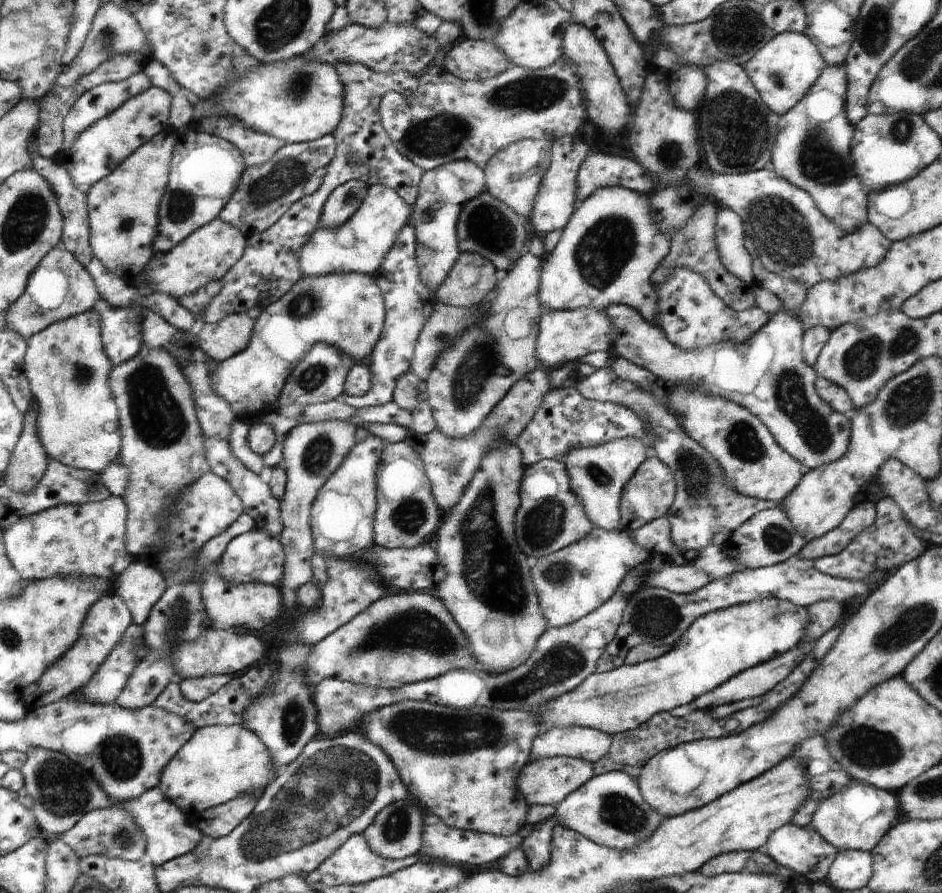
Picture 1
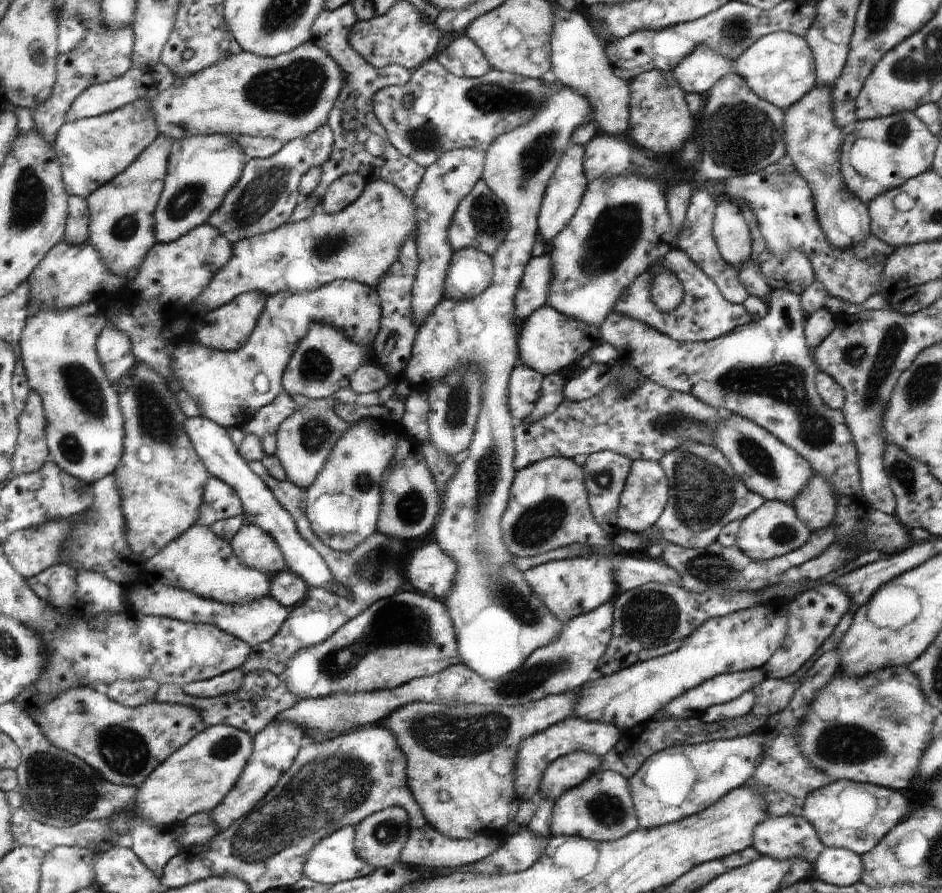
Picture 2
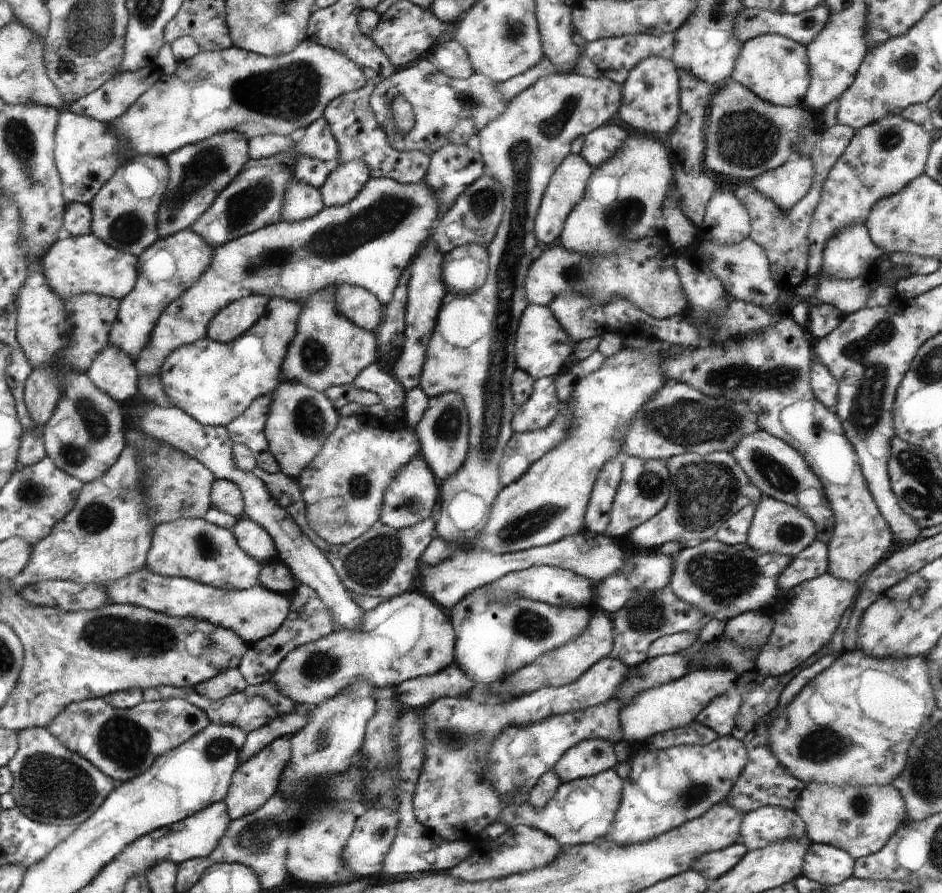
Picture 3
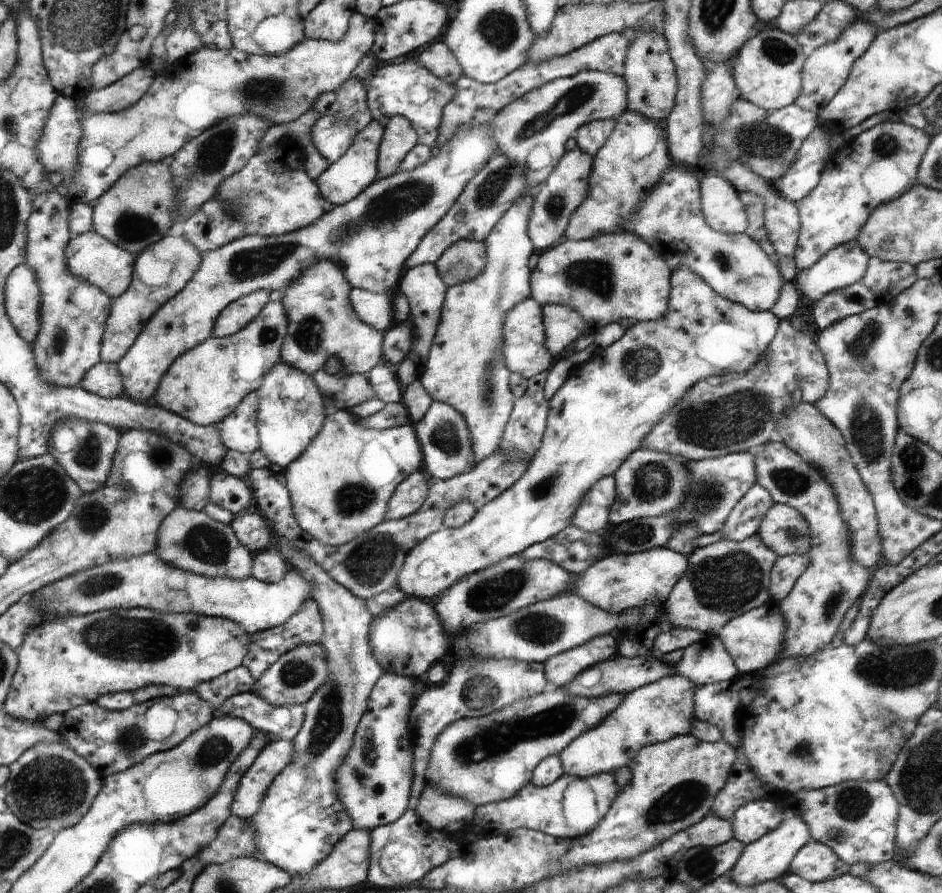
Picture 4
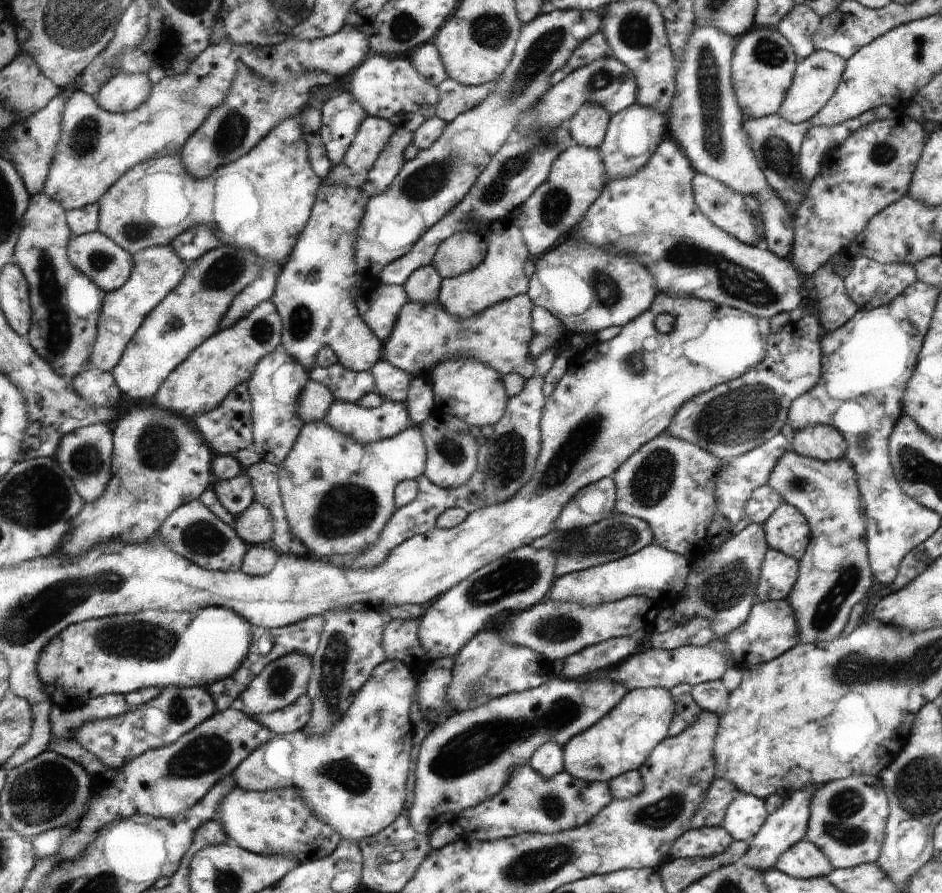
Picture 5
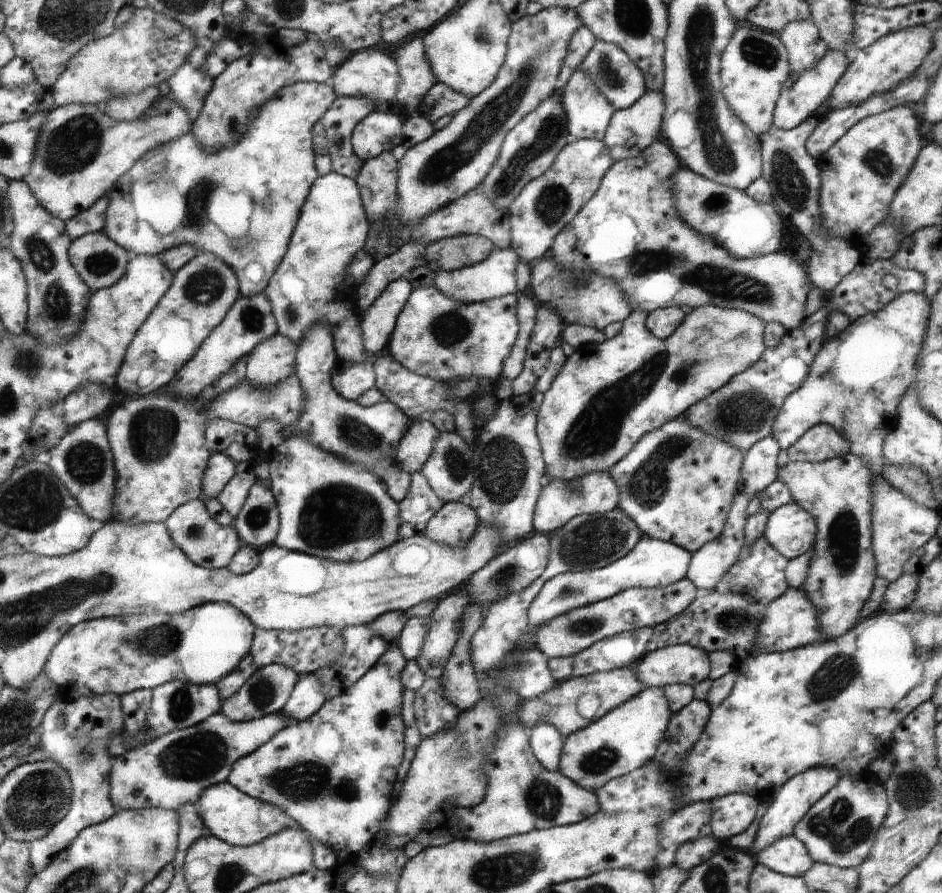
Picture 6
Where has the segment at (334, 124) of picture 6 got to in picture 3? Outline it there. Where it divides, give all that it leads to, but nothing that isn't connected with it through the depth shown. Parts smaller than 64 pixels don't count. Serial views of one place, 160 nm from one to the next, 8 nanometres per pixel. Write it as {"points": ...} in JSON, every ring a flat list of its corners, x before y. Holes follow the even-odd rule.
{"points":[[324,116,308,125,304,136,293,146,293,150,298,154,324,161,330,166,338,162,340,157,337,139,334,138,332,127]]}

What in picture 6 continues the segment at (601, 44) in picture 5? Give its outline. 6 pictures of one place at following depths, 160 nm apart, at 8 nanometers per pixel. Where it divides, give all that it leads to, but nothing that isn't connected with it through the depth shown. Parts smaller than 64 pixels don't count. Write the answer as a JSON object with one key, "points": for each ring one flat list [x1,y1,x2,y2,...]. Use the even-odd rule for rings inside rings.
{"points":[[582,24,581,28,573,34,571,39,567,58,562,65,559,86,564,86,569,82,569,78,574,72,580,68,582,61,591,52,593,46,597,42,597,37,588,27]]}

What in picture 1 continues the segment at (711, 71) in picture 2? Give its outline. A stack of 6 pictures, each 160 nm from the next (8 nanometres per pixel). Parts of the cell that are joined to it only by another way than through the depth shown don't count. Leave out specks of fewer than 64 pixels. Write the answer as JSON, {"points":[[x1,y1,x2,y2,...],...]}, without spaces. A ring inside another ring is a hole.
{"points":[[698,66,680,67,676,73,670,75,671,90,676,106,685,111,696,110,700,100,705,96,707,85,705,74]]}

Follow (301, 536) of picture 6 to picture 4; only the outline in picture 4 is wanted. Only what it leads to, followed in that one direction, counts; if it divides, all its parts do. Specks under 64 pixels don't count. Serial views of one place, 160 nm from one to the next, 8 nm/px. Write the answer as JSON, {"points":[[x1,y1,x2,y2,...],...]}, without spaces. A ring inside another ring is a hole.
{"points":[[331,409,314,442,286,468,286,480,294,516,302,530,326,546,345,545,353,538,368,533,386,518,389,501,400,482,417,470,424,469,424,451,413,423,378,430,365,427,350,411]]}

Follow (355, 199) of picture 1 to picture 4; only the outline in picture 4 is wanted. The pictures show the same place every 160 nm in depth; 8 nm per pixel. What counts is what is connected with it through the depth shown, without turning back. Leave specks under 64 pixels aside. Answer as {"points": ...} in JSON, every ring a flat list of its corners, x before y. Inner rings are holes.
{"points":[[373,121,368,128,357,136,357,141,353,141,349,150,333,162,317,178,316,183,320,187,322,194,325,194,326,202,331,205,343,205,356,198,371,182,379,176,377,171,377,156,379,151,379,140,383,135,382,126]]}

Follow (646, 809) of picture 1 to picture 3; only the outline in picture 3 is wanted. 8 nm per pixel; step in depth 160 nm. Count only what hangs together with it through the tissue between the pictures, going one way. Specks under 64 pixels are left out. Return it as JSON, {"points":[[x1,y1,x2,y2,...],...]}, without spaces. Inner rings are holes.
{"points":[[612,768,593,777,584,777,567,783,561,782,552,800,539,811,528,802,507,806,507,810,499,815,499,822,507,829,516,825,537,828,557,839,565,850,572,845,585,845,596,841,601,843,611,833,623,794,624,780,617,770]]}

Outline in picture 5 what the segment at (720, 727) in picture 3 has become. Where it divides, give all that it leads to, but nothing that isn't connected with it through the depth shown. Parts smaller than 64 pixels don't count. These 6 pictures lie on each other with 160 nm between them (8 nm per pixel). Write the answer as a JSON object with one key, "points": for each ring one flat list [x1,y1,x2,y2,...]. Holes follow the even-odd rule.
{"points":[[710,681,694,685,692,698,703,711,717,714,719,718,726,712,731,691,720,681]]}

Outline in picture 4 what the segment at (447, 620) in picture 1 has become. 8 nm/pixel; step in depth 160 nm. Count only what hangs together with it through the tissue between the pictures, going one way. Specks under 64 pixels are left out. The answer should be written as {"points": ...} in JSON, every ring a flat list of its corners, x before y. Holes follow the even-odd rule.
{"points":[[406,597,388,608,382,616,375,616,376,625,372,630,373,654,384,673,409,676,422,676,430,670,432,662,442,660,448,654,448,636,444,634,438,614,428,602,416,597],[322,644,298,645,271,664,256,681,254,692,271,705,281,708,302,705,313,698,313,694,329,676,327,652]]}

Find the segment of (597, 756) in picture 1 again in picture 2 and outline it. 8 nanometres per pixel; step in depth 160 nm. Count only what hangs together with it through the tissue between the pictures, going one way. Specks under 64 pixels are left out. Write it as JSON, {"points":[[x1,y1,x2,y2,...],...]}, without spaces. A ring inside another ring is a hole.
{"points":[[572,714,557,722,556,725,549,726,544,732,525,738,525,742,519,749,517,768,515,769,517,774,515,790,522,795,523,799,536,799,545,770,557,758,578,751,586,751,602,757,609,753,620,740,620,732,621,730,613,724,583,719]]}

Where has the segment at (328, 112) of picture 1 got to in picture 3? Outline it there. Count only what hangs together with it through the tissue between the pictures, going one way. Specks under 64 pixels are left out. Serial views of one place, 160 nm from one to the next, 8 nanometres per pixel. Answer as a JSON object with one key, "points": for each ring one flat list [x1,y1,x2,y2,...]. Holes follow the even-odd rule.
{"points":[[305,39,296,49,267,57,232,46,221,51,200,51,177,73,158,79,128,110,113,122,114,128,131,146,131,156,164,157,185,146,204,141,218,133,236,131,247,140,262,135,290,134,322,118,326,108,341,94,357,91,366,84,362,70,344,53]]}

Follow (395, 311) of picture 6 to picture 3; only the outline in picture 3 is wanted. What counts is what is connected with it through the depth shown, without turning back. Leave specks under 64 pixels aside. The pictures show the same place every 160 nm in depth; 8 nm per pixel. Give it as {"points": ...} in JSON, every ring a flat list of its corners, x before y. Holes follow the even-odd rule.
{"points":[[346,283,335,285,333,301,350,322,365,331,374,333,380,326,382,304,373,292]]}

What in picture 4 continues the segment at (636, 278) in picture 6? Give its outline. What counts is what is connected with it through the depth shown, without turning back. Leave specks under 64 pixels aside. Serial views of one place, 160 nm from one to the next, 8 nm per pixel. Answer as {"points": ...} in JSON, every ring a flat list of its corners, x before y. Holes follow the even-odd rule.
{"points":[[672,163,662,175,660,182,650,193,648,199,641,206,641,209,623,223,623,232,634,233,655,249,660,245,666,246,669,252,664,254,665,261,669,264,671,272,676,267,688,267,702,277,706,284,710,285,719,295,732,302,740,303,742,306,753,311,770,311,776,304,782,285,787,283,781,274,777,263,765,253,762,246,749,234,738,233,728,235,722,231,715,231,705,221,704,211,701,209,700,171,690,169,689,166,680,166]]}

